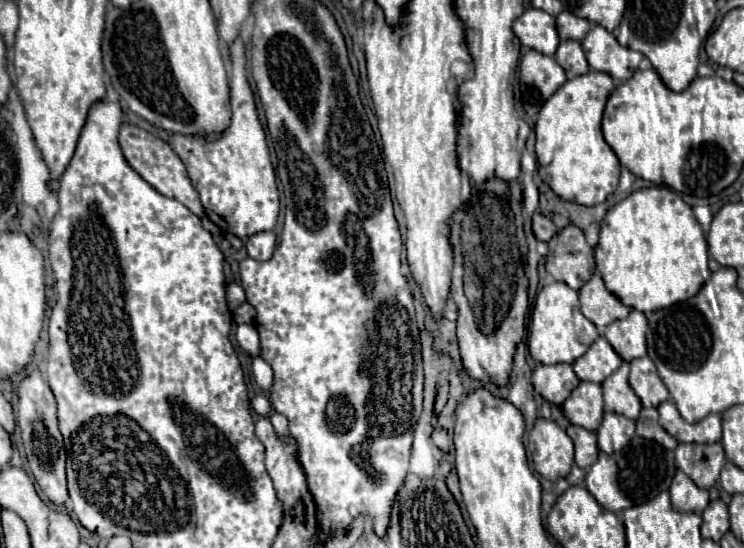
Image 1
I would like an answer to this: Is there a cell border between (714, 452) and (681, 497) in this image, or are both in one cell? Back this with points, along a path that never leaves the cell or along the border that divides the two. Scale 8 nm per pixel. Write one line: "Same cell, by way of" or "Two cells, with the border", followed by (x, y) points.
Two cells, with the border (677, 469), (685, 472), (698, 488), (708, 491)

